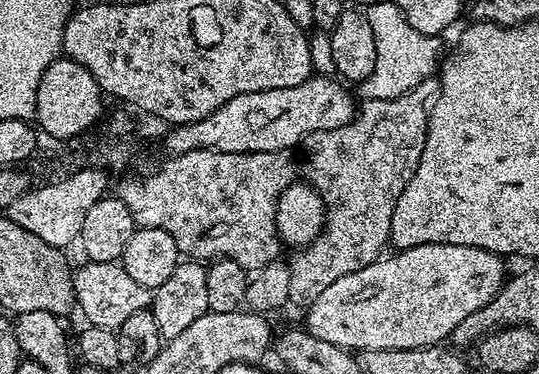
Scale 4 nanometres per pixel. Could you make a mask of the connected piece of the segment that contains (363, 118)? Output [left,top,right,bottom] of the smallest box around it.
[290,78,439,306]

